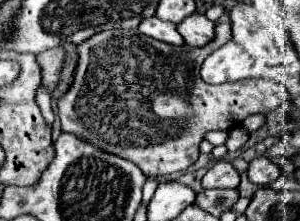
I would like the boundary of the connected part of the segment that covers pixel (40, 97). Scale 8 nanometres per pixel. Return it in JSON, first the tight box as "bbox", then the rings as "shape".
{"bbox":[35,86,55,126],"shape":[[[39,86],[39,88],[37,88],[37,92],[35,92],[35,102],[37,102],[37,106],[39,106],[39,110],[41,110],[43,118],[45,118],[45,120],[47,120],[47,124],[51,126],[51,124],[53,124],[55,114],[53,114],[53,108],[51,108],[49,92],[47,92],[43,86]]]}

